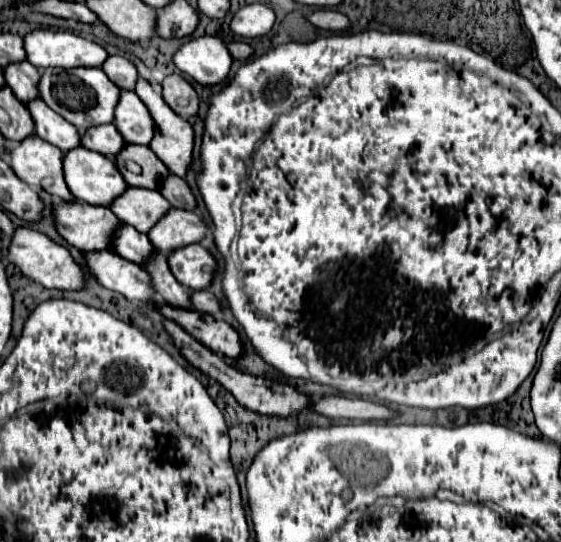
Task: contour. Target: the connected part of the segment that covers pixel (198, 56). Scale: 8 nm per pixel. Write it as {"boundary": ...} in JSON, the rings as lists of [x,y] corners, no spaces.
{"boundary":[[[197,37],[185,43],[173,57],[175,65],[201,85],[217,85],[227,79],[233,57],[219,37]]]}

